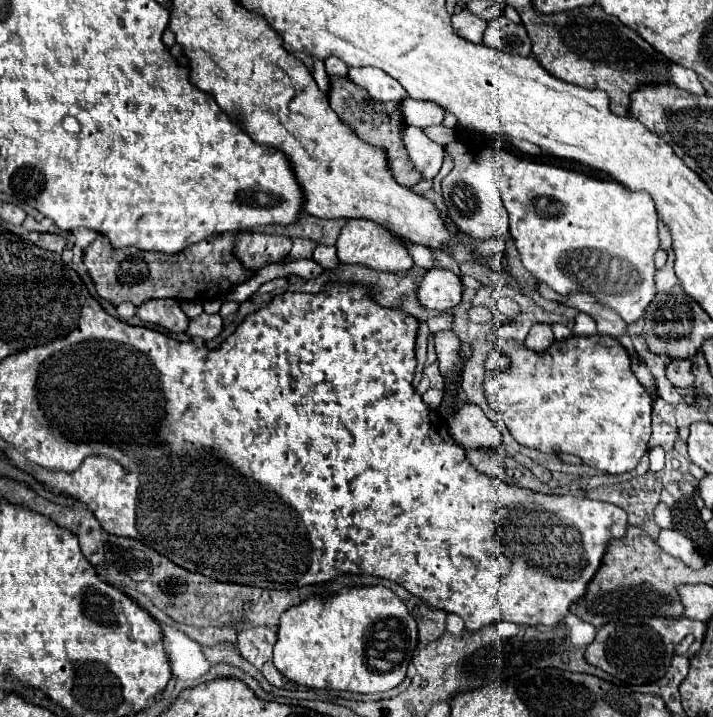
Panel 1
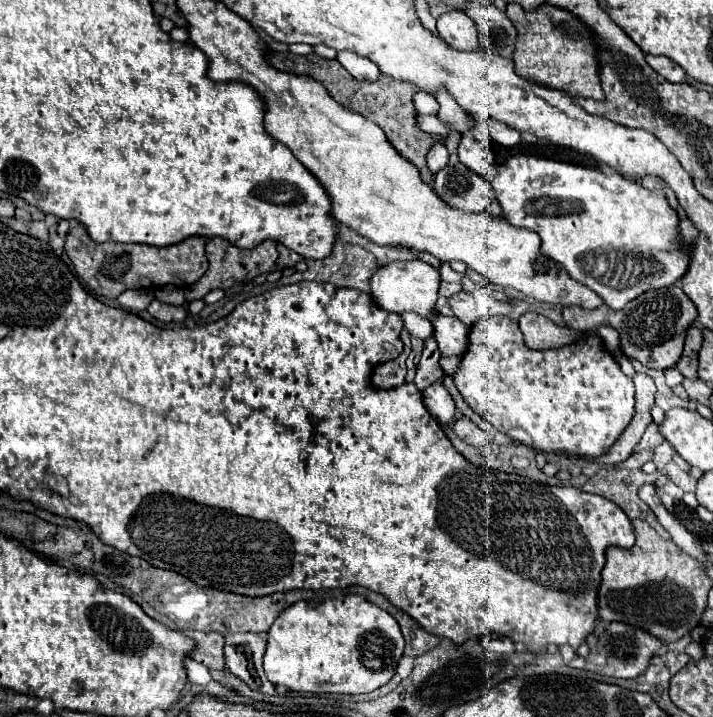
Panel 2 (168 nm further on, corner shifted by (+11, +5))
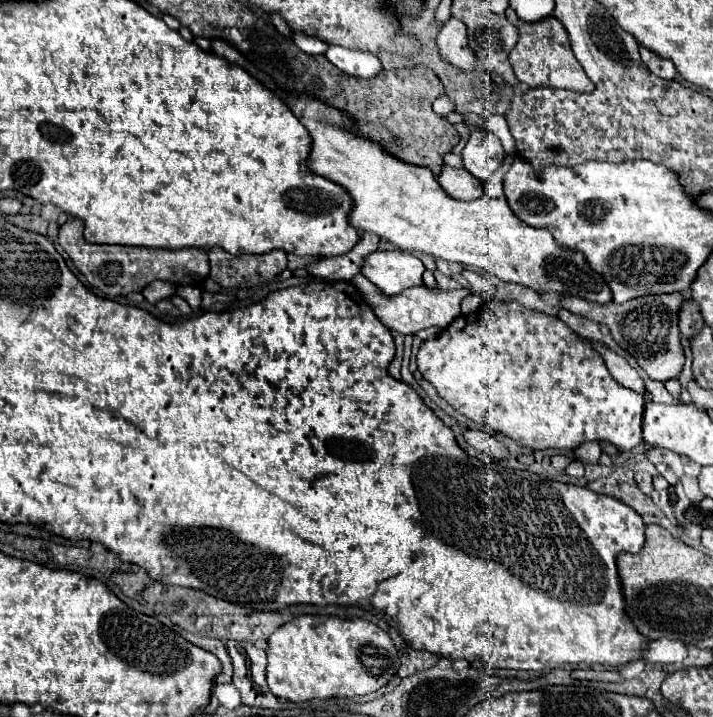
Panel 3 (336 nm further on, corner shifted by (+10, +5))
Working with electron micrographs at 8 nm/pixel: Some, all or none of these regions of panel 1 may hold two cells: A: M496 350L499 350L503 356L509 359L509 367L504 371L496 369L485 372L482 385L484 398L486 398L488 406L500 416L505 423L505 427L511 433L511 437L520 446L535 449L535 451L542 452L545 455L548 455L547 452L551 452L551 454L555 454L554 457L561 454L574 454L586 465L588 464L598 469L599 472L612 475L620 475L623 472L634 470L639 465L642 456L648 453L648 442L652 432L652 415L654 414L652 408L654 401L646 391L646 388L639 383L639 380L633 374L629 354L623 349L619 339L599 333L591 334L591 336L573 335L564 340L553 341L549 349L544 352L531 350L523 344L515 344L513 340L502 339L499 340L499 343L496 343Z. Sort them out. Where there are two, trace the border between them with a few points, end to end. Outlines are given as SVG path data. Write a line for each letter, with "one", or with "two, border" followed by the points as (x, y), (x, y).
A: one

